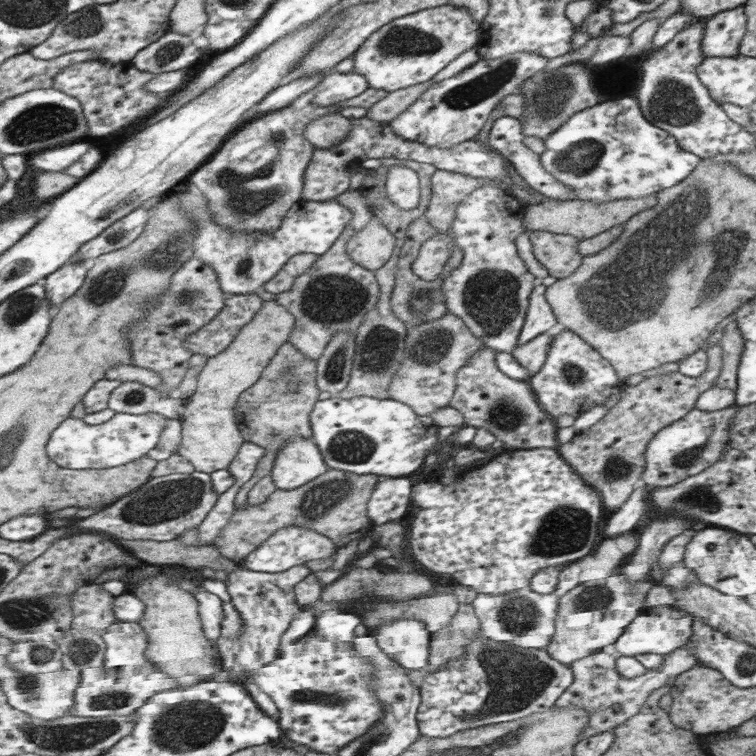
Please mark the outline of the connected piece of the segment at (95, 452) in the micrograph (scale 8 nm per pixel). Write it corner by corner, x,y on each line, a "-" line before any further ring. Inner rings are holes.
117,414
113,420
99,426
91,426
81,418
69,418
53,434
47,452
59,466
71,470
109,470
129,466
161,446
169,422
171,418
163,414

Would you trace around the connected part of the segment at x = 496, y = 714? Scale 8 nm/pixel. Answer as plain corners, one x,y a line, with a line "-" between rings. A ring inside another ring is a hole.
477,638
469,644
469,654
455,662
445,664
441,670
427,674
423,684
419,684
421,704
417,708
417,728
419,736
425,738
453,738
453,734
461,734
473,728
515,722
519,718
527,718
533,712
549,710
555,706
557,698
571,686
573,672
569,666
553,660
545,648
513,648
503,646
501,642

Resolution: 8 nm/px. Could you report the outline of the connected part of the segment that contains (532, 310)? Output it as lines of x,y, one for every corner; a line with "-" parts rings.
543,284
533,288
533,294
529,298
529,312
525,316
525,324
523,324
523,330
519,334
519,340
517,340
515,348
531,342
533,338
537,338
541,334
545,334
557,322
557,318
553,316
551,308
545,300
545,290
547,288

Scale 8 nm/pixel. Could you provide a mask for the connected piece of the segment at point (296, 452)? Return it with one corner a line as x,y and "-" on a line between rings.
293,438
277,454
269,476
273,478
277,490
297,490
327,470
329,466
313,440

